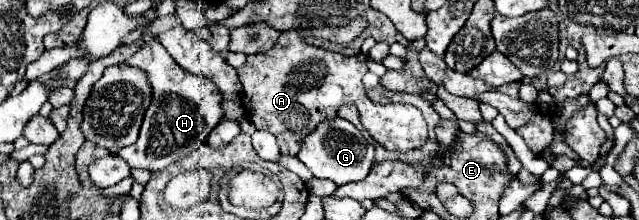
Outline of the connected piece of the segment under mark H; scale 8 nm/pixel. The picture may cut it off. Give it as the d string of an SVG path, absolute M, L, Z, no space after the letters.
M148 26L142 30L140 50L132 54L126 64L136 64L146 72L148 84L152 86L152 102L144 112L138 140L128 148L118 150L116 156L120 156L132 168L146 168L150 172L164 170L206 142L212 128L224 118L224 94L212 80L180 68L166 48L156 40L156 36L148 32Z

